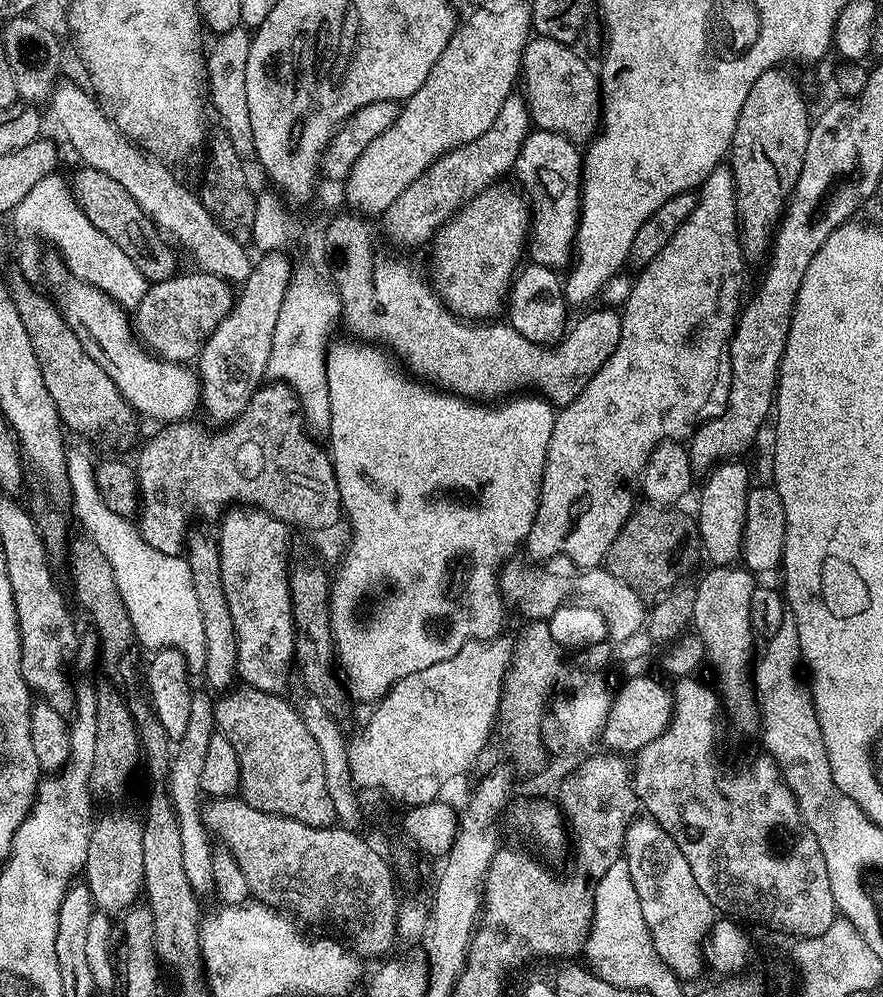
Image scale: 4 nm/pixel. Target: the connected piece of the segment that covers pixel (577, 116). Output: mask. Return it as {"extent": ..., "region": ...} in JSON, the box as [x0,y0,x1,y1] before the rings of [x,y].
{"extent":[520,35,602,142],"region":[[[533,35],[520,63],[522,95],[536,128],[557,132],[573,142],[595,137],[602,119],[602,93],[597,73],[576,53],[575,47]]]}

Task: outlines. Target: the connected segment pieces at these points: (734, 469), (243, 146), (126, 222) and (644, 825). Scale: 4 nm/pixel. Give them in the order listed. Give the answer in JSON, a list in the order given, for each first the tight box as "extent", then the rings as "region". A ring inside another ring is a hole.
[{"extent":[694,458,750,565],"region":[[[729,458],[720,461],[711,472],[703,477],[704,485],[700,488],[700,505],[694,511],[696,530],[698,533],[698,544],[704,547],[706,555],[712,559],[713,565],[736,564],[741,559],[741,548],[743,546],[743,528],[746,524],[746,502],[750,489],[748,482],[748,468],[743,464],[743,459]]]},{"extent":[206,26,254,158],"region":[[[241,26],[221,32],[211,41],[206,52],[206,92],[210,104],[216,107],[220,115],[223,131],[227,132],[234,150],[242,158],[252,152],[254,146],[254,130],[250,130],[250,109],[246,106],[246,58],[250,58],[249,29]]]},{"extent":[70,166,177,282],"region":[[[80,166],[70,176],[70,187],[82,214],[86,214],[86,218],[90,218],[90,222],[94,222],[94,226],[98,226],[98,230],[102,230],[102,234],[106,234],[106,238],[110,238],[110,242],[114,242],[114,246],[118,246],[118,250],[122,250],[122,254],[134,262],[134,266],[138,266],[145,280],[155,282],[177,275],[177,249],[119,182],[102,174],[102,170]]]},{"extent":[624,816,716,980],"region":[[[651,816],[635,817],[629,824],[624,839],[624,859],[633,879],[637,891],[638,902],[641,903],[642,918],[646,921],[647,929],[651,932],[654,950],[666,962],[670,971],[681,980],[696,977],[705,969],[703,943],[707,939],[708,931],[716,921],[716,911],[706,894],[699,889],[698,882],[686,861],[686,856],[678,846],[675,838]]]}]

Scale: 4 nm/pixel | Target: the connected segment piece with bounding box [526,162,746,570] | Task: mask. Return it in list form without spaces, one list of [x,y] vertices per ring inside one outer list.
[[[721,162],[714,171],[707,176],[704,183],[700,185],[698,189],[698,199],[694,210],[690,214],[690,218],[686,218],[686,222],[682,222],[682,226],[678,226],[678,230],[674,234],[674,238],[670,238],[670,242],[665,248],[658,253],[648,264],[643,265],[639,269],[640,277],[635,277],[632,289],[628,295],[628,299],[624,301],[622,305],[622,315],[620,321],[622,322],[622,334],[618,338],[618,346],[614,350],[614,354],[610,354],[610,358],[606,358],[606,362],[602,366],[602,370],[598,370],[598,374],[594,374],[589,380],[588,385],[582,390],[582,394],[578,394],[578,398],[574,398],[574,402],[570,402],[565,408],[559,409],[556,414],[556,421],[554,422],[554,430],[550,434],[550,446],[548,447],[548,453],[546,454],[546,466],[544,467],[544,477],[540,483],[540,501],[538,502],[538,510],[534,514],[534,526],[530,526],[530,534],[526,541],[526,549],[533,556],[531,559],[536,562],[544,562],[540,560],[552,560],[555,556],[569,556],[574,563],[580,568],[588,568],[587,570],[596,570],[601,567],[607,561],[608,551],[610,546],[614,542],[614,538],[618,538],[618,530],[622,530],[622,526],[628,521],[628,516],[633,510],[634,505],[637,503],[636,494],[638,498],[638,485],[641,483],[644,475],[644,467],[654,446],[662,440],[669,438],[684,438],[689,435],[701,422],[711,420],[713,416],[721,416],[726,410],[726,402],[730,398],[730,378],[732,377],[732,371],[730,370],[730,354],[728,353],[728,343],[732,341],[732,331],[736,329],[736,318],[742,307],[742,296],[740,300],[740,287],[744,284],[744,256],[746,257],[746,249],[742,243],[742,237],[740,234],[740,222],[736,219],[736,183],[732,177],[731,167],[727,163]]]

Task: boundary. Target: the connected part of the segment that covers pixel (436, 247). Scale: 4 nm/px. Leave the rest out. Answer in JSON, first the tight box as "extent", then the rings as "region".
{"extent":[430,182,530,322],"region":[[[493,182],[488,185],[488,187],[483,188],[481,192],[469,200],[467,203],[460,205],[439,228],[436,229],[434,233],[434,239],[431,241],[432,244],[432,276],[430,275],[430,280],[433,285],[438,289],[438,295],[449,308],[455,310],[457,313],[463,314],[468,318],[475,318],[477,321],[484,322],[492,316],[496,311],[503,309],[505,307],[509,291],[512,286],[512,281],[521,267],[522,259],[520,260],[520,255],[523,257],[526,252],[526,245],[528,243],[528,238],[530,235],[530,209],[528,206],[527,199],[519,187],[511,188],[508,184],[500,184],[504,182]]]}

